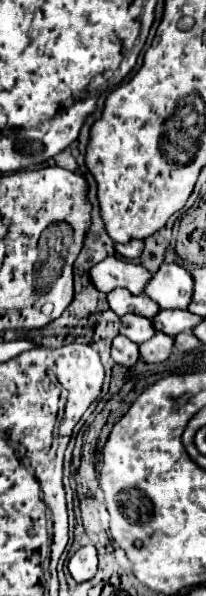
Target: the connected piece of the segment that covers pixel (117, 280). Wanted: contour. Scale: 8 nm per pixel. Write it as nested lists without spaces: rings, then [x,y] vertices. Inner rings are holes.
[[[108,256],[90,270],[90,278],[92,278],[92,284],[106,294],[118,286],[130,290],[132,294],[140,294],[144,286],[150,282],[152,274],[142,264]]]

